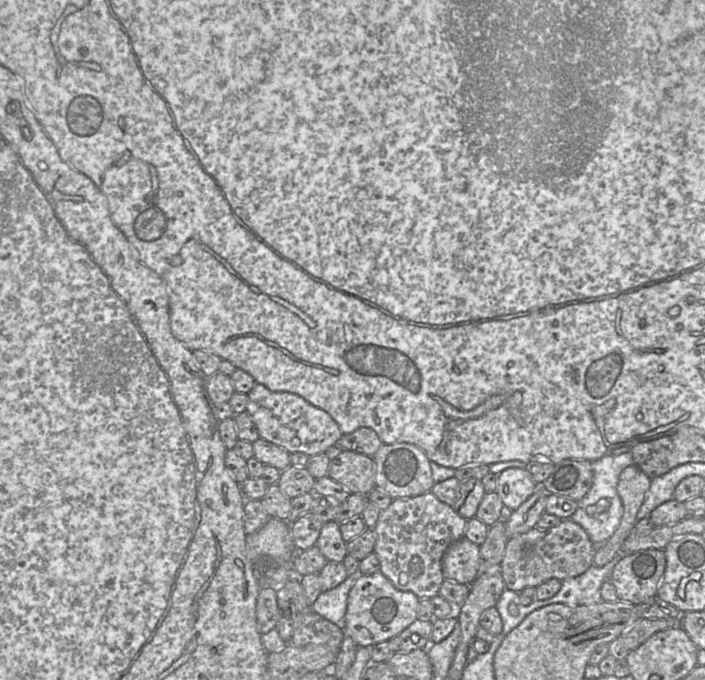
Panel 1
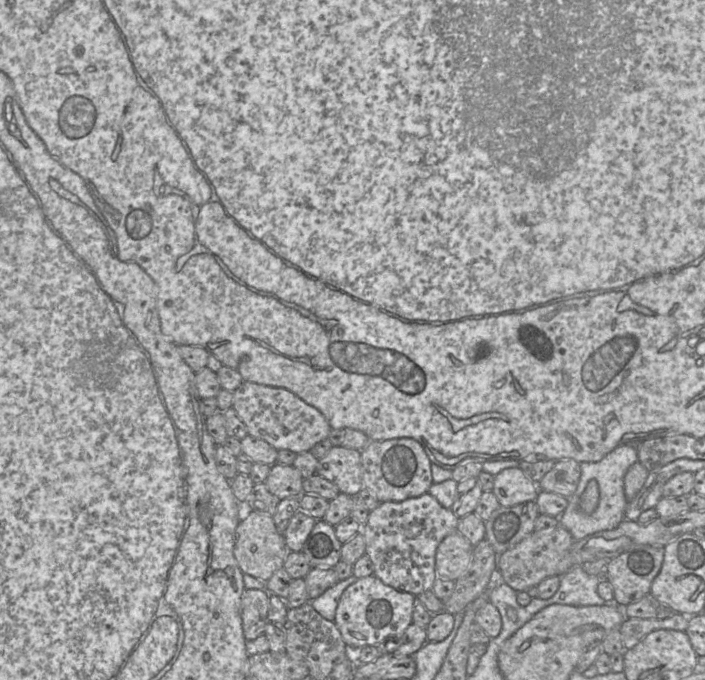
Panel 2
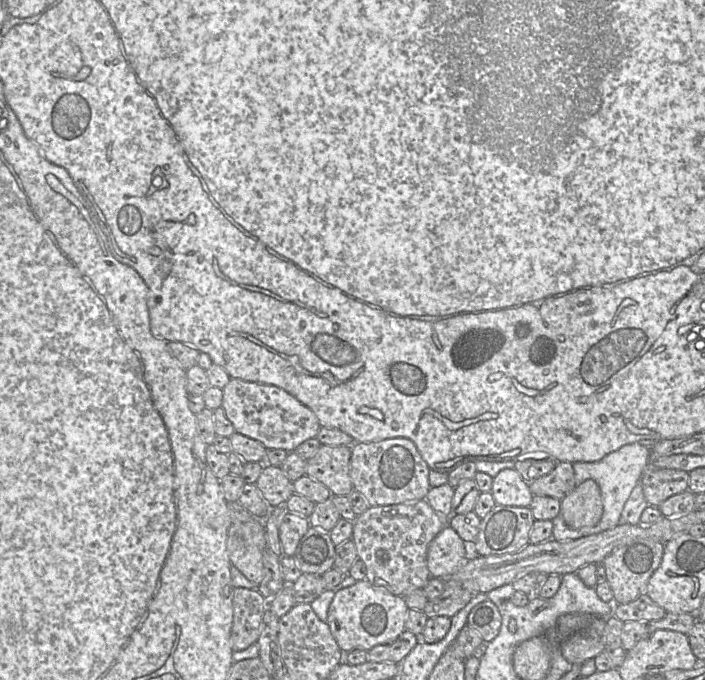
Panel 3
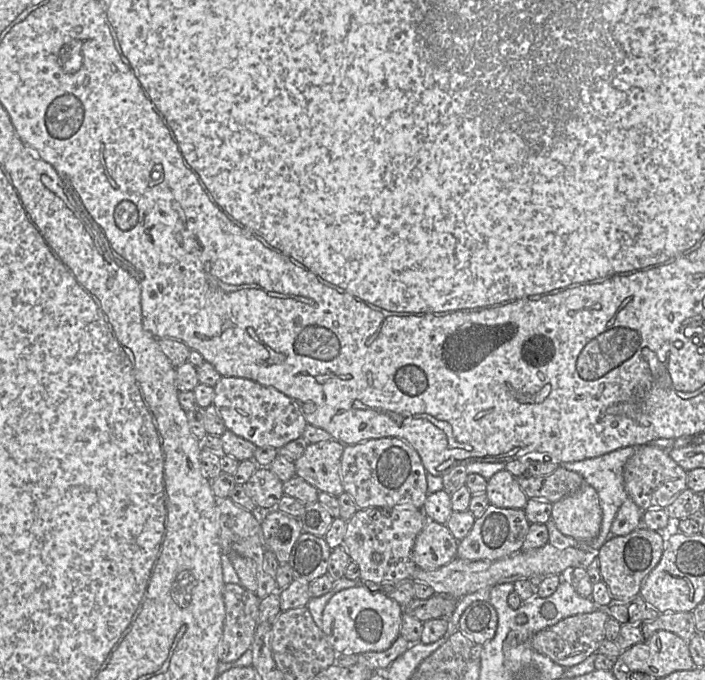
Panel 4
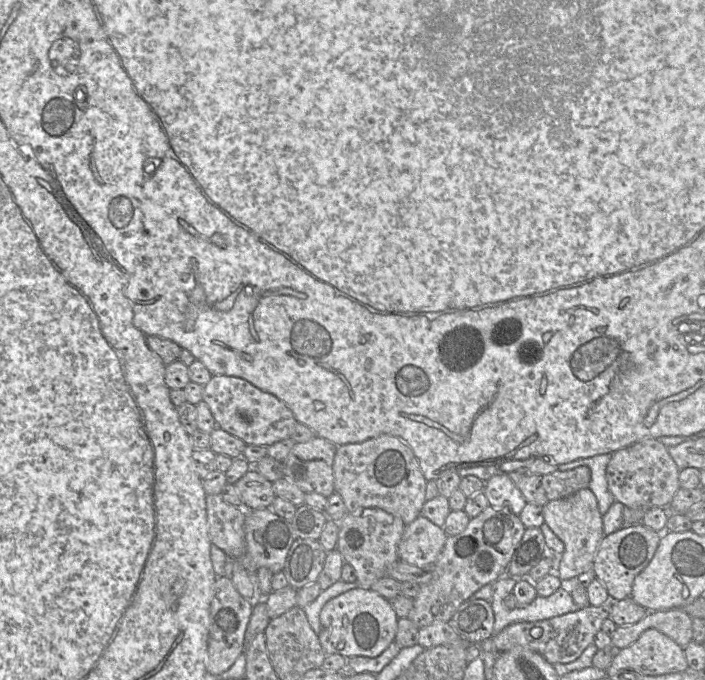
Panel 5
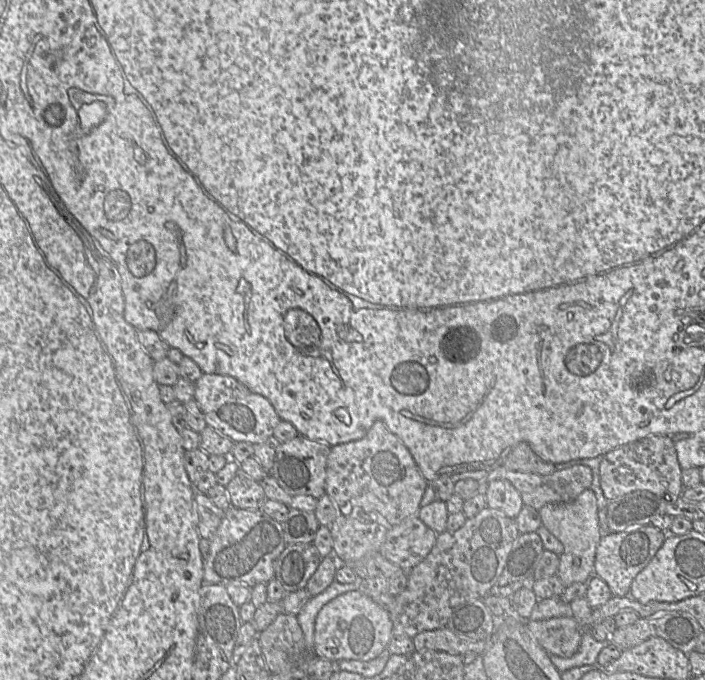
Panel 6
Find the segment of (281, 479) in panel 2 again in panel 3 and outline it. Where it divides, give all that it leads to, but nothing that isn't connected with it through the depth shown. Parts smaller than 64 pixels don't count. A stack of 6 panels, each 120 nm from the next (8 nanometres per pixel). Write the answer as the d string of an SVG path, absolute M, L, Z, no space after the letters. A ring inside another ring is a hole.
M264 464L262 472L256 481L263 498L276 508L284 506L294 493L293 482L286 476L279 466Z

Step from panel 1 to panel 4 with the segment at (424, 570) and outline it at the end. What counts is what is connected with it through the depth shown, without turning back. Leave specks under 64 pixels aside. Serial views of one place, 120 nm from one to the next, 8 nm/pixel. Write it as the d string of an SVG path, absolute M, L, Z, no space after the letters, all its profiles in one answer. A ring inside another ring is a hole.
M368 507L358 509L351 519L347 521L343 546L350 558L360 569L360 582L371 591L388 593L401 581L411 579L417 565L412 560L412 549L415 539L429 520L422 508L415 507Z

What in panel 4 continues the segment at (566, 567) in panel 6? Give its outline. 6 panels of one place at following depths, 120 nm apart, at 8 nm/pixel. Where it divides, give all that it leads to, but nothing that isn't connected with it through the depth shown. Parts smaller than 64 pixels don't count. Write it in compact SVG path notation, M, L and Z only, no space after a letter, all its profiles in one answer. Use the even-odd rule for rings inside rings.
M583 484L575 493L552 504L551 518L565 536L576 540L596 538L602 523L598 493Z

